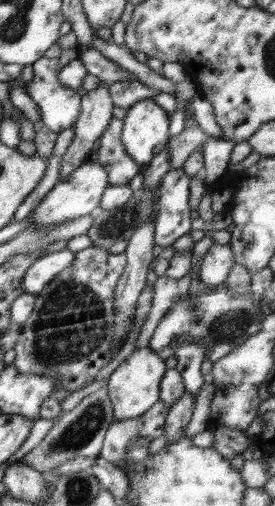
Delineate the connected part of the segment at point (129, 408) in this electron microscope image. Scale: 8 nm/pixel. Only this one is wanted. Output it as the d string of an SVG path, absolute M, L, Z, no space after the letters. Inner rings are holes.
M149 347L135 349L110 375L107 394L113 404L113 419L139 417L160 401L160 383L167 374L165 360Z

